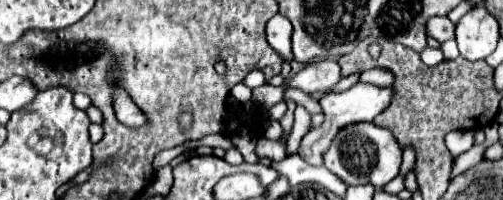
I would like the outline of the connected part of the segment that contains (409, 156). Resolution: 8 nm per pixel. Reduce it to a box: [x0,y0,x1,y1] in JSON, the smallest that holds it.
[400,145,416,175]

